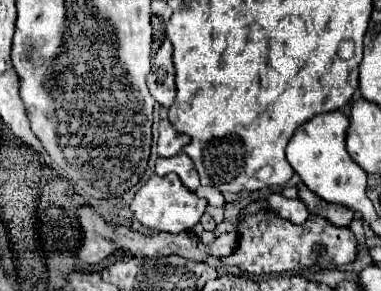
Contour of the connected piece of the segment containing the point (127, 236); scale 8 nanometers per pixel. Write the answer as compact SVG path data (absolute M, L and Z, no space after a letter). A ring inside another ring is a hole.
M82 205L76 211L76 217L78 217L78 221L82 225L82 231L84 231L84 239L82 239L82 245L78 249L78 259L82 263L100 263L104 257L112 255L118 249L124 249L124 251L128 251L134 257L146 257L146 259L164 257L164 255L178 255L178 257L184 257L184 259L190 259L190 261L206 261L210 256L221 258L230 255L234 251L234 243L238 241L236 231L218 236L211 244L202 243L196 237L194 231L182 231L178 235L156 233L156 235L148 237L148 235L142 235L142 233L138 233L138 231L130 229L130 227L124 227L124 225L110 225L90 205Z

